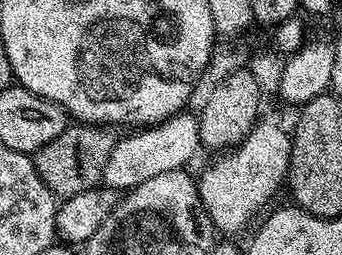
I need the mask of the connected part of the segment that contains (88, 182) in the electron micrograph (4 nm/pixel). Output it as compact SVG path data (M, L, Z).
M71 124L59 132L51 144L43 144L43 148L32 155L43 184L47 184L47 188L51 188L51 192L61 200L79 196L79 192L98 189L102 185L103 168L107 168L107 160L111 160L111 152L118 143L113 134L112 129L88 124Z

